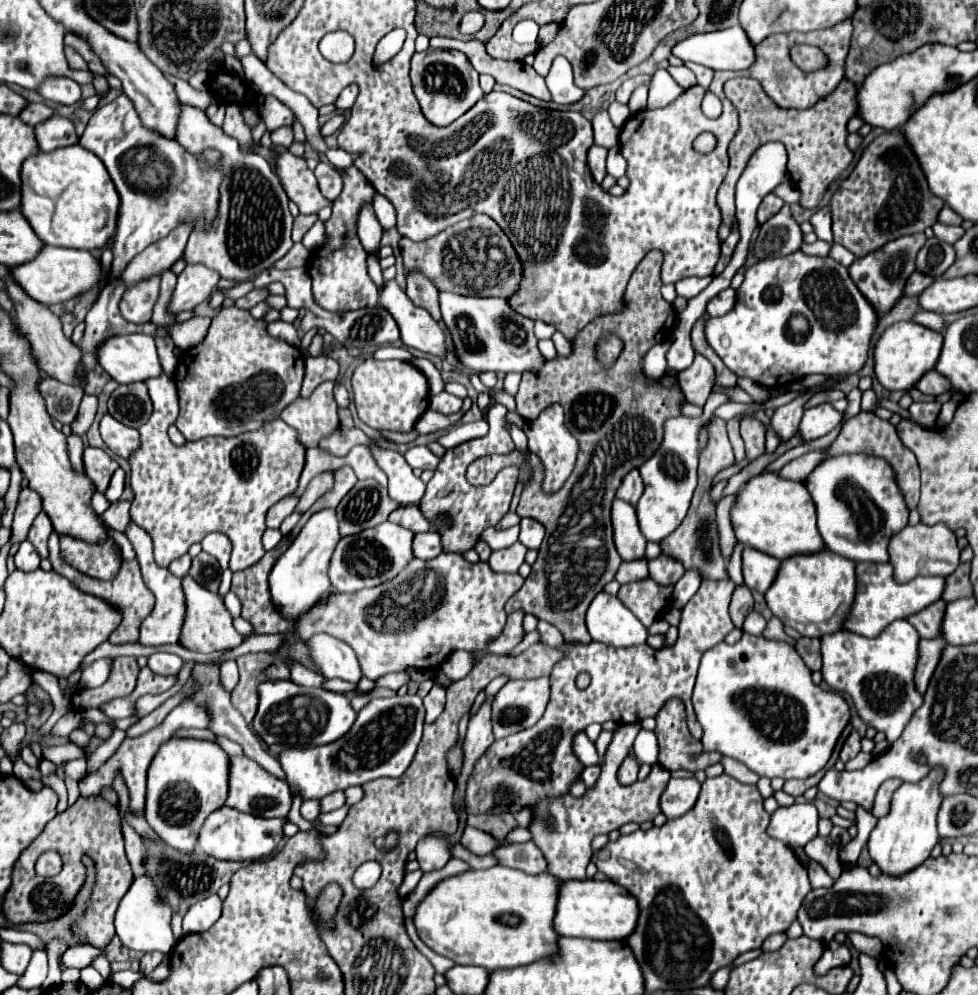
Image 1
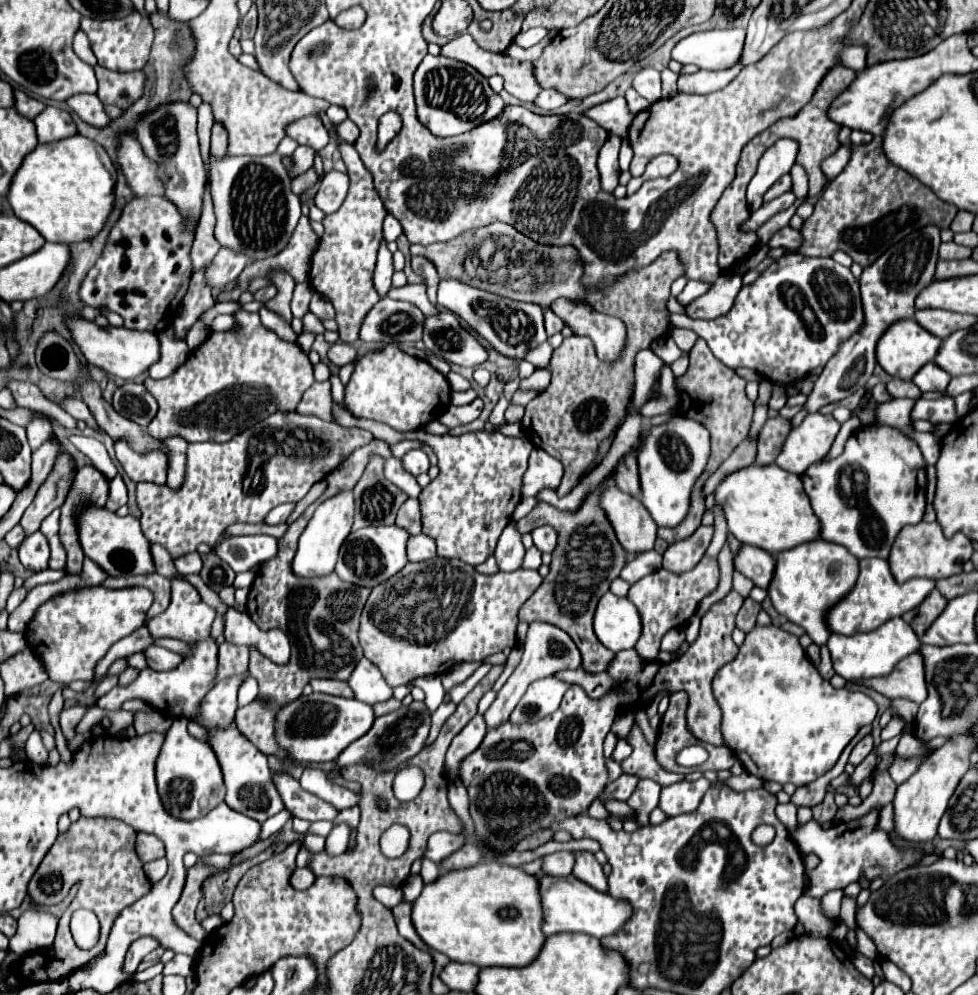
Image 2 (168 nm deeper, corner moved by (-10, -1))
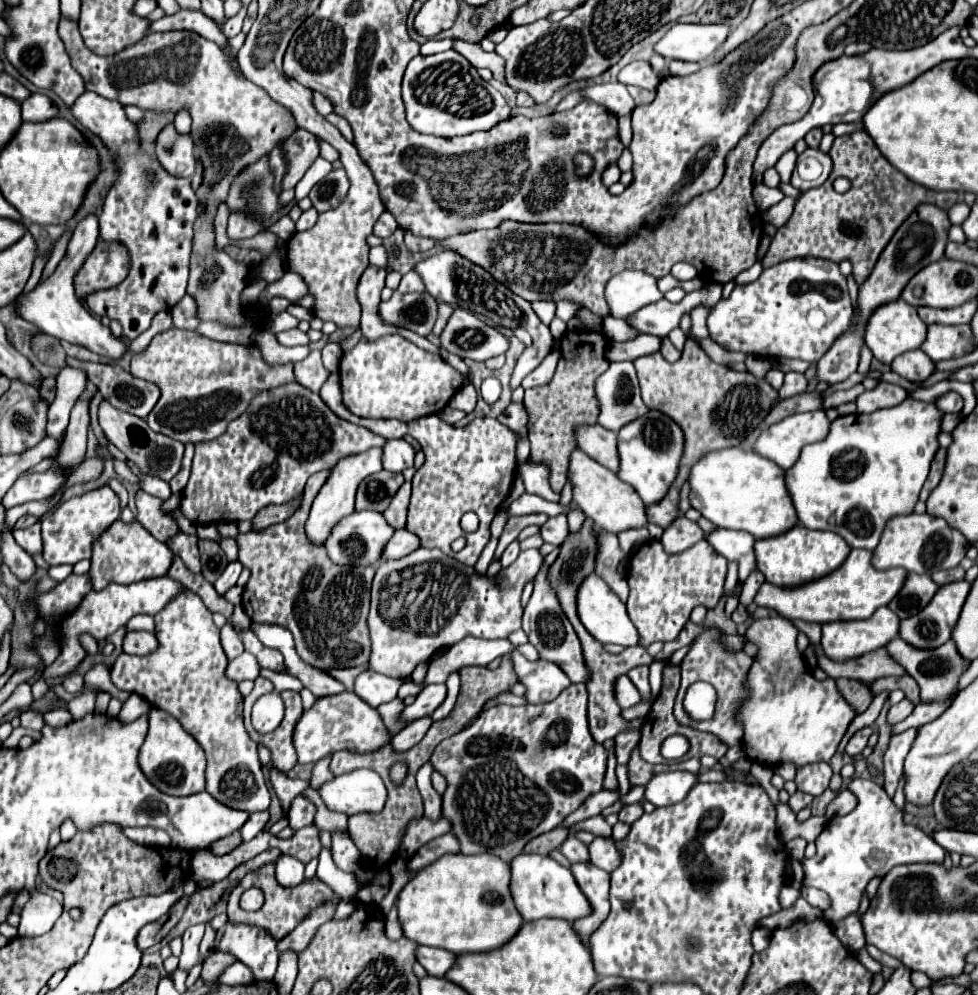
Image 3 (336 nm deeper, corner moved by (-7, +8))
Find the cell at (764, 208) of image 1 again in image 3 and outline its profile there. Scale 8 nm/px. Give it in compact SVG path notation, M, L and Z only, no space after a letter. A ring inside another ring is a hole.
M794 149L786 151L784 157L778 159L778 163L776 163L774 167L776 167L776 171L780 173L780 181L782 181L782 183L788 183L788 181L790 181L792 171L794 171L794 165L796 165L796 153L794 153Z

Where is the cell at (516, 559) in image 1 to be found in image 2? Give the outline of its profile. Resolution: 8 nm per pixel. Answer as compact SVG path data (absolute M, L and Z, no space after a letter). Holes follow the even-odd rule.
M529 548L527 550L527 554L525 554L525 568L533 568L533 570L537 570L541 566L541 552L539 552L539 548Z

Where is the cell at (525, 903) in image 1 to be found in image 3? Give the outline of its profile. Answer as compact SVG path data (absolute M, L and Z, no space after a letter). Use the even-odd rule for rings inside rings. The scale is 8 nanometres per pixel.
M444 855L436 863L420 869L398 895L398 919L404 935L420 945L444 947L446 951L486 953L504 947L522 927L524 919L510 893L510 863L496 855Z

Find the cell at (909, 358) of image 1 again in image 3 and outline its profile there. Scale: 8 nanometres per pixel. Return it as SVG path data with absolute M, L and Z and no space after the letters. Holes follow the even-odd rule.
M904 299L892 301L876 309L876 313L870 317L864 333L864 341L874 353L874 357L886 365L890 365L898 355L918 349L926 341L926 323L916 315L916 307L908 305Z

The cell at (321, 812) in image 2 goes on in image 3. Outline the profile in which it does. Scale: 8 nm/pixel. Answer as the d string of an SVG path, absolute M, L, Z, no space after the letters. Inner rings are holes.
M296 795L292 799L292 805L288 809L288 819L290 819L290 827L294 829L300 829L300 827L306 827L314 821L314 815L316 815L316 805L306 797L306 795Z

